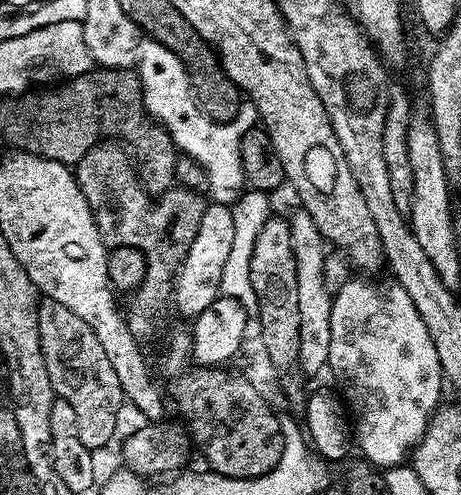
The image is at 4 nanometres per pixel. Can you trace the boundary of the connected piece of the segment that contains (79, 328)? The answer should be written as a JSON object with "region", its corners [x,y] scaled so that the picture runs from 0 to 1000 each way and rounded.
{"region":[[[89,600],[78,628],[87,709],[100,735],[100,760],[108,760],[115,798],[143,808],[143,816],[161,824],[161,842],[169,846],[169,889],[178,889],[178,897],[187,897],[191,909],[215,913],[249,881],[252,859],[260,853],[260,818],[271,818],[273,812],[265,784],[256,776],[256,758],[247,754],[239,727],[230,727],[230,703],[213,695],[204,663],[195,663],[195,655],[187,655],[187,646],[176,646],[163,630],[152,630],[152,622],[126,614],[126,606]]]}

